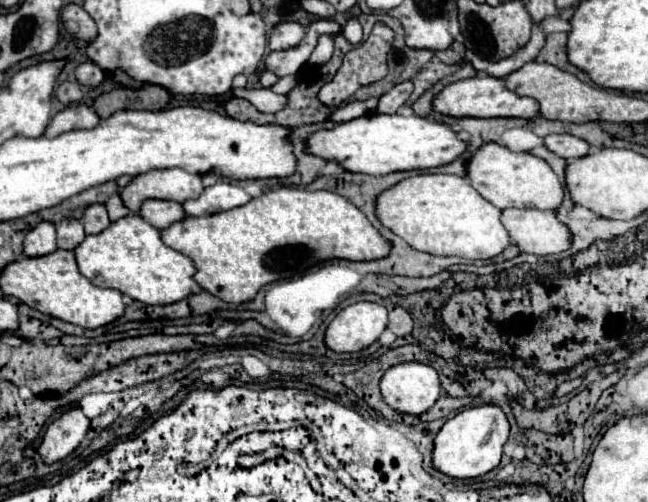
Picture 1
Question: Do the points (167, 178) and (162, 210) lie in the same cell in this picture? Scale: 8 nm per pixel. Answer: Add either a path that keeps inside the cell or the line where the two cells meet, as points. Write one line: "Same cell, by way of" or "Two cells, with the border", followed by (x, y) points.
Two cells, with the border (137, 214), (140, 205), (142, 205), (142, 203), (146, 199), (163, 199), (181, 202)

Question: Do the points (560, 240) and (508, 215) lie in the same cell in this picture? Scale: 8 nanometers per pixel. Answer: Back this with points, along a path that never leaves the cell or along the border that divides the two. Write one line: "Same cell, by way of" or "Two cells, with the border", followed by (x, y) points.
Same cell, by way of (532, 230)

